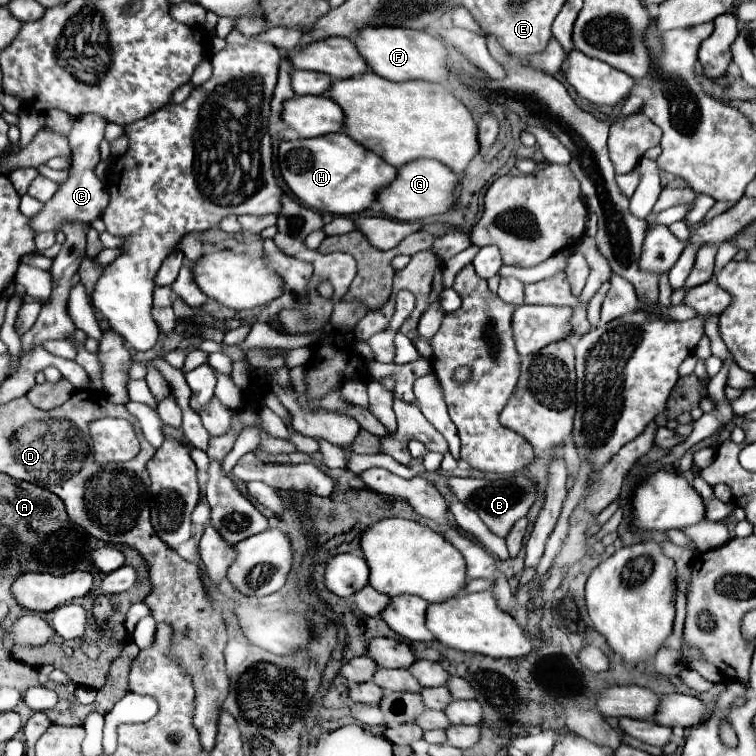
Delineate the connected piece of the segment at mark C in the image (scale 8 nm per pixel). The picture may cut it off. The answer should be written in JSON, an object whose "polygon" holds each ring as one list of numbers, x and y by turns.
{"polygon":[[81,115,75,119,75,125,73,125,71,133,67,135,67,141,73,151,69,179,59,187,57,195,51,197,49,203,45,203,43,211,31,219,31,227,37,233,57,231,61,221,67,221,67,219,81,219,83,223,91,223,93,219,97,219,105,211,105,207,109,203,109,193,107,193,105,183,95,175,95,167,99,163,99,143,103,141,105,125,107,123,97,115]]}

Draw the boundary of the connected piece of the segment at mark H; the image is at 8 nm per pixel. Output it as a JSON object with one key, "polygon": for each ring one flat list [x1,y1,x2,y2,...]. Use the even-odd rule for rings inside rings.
{"polygon":[[347,133,283,141,279,145,279,169,287,187,305,207,333,215,367,211,377,201,379,191,391,185,397,177,397,167,385,163,377,153,365,149]]}

